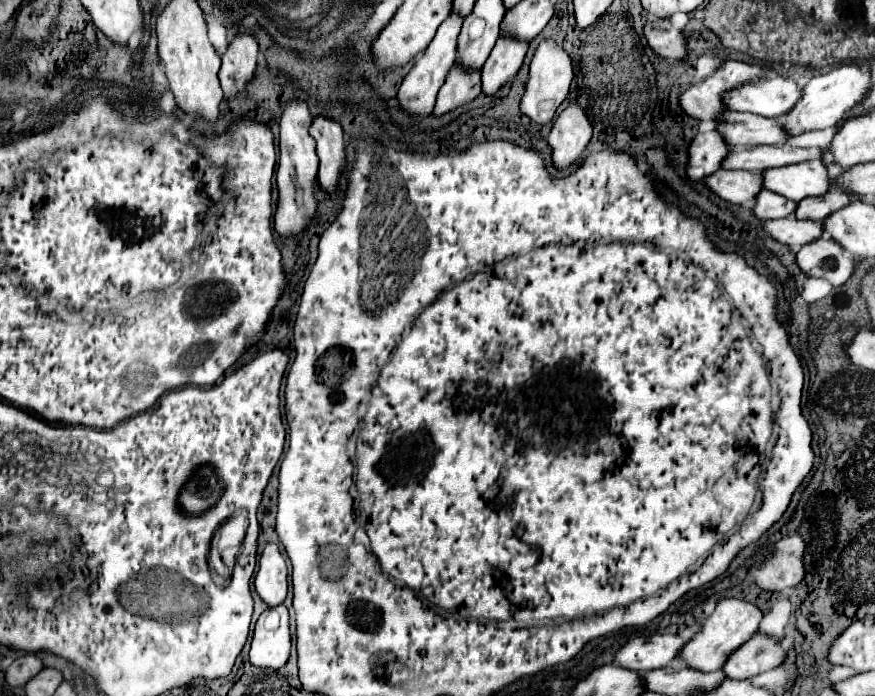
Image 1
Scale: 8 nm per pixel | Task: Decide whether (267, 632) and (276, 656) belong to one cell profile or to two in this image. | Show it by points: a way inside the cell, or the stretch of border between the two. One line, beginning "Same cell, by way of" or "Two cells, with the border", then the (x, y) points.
Same cell, by way of (271, 644)

